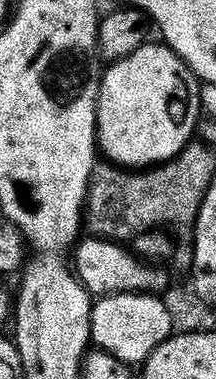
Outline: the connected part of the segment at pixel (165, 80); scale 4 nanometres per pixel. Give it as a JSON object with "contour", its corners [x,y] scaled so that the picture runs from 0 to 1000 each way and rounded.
{"contour":[[[745,108],[662,111],[569,156],[523,158],[491,190],[468,190],[454,222],[454,354],[444,388],[505,427],[565,446],[690,446],[824,409],[884,375],[898,332],[926,317],[917,269],[921,211],[861,164]]]}

